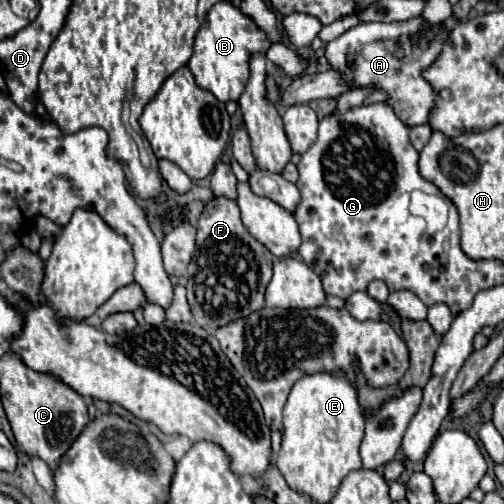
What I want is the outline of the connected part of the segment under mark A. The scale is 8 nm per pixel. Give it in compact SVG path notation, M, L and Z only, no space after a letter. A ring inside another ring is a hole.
M421 16L409 18L405 22L363 22L357 28L347 30L337 40L329 42L325 48L325 58L329 60L329 66L337 72L341 72L347 78L355 78L355 82L349 82L349 88L367 88L367 90L383 90L387 94L387 104L393 108L397 118L413 128L419 124L429 124L429 114L435 106L435 100L439 92L431 88L431 84L423 78L423 72L437 60L441 54L443 42L449 38L449 30L443 28L443 24L429 26Z

